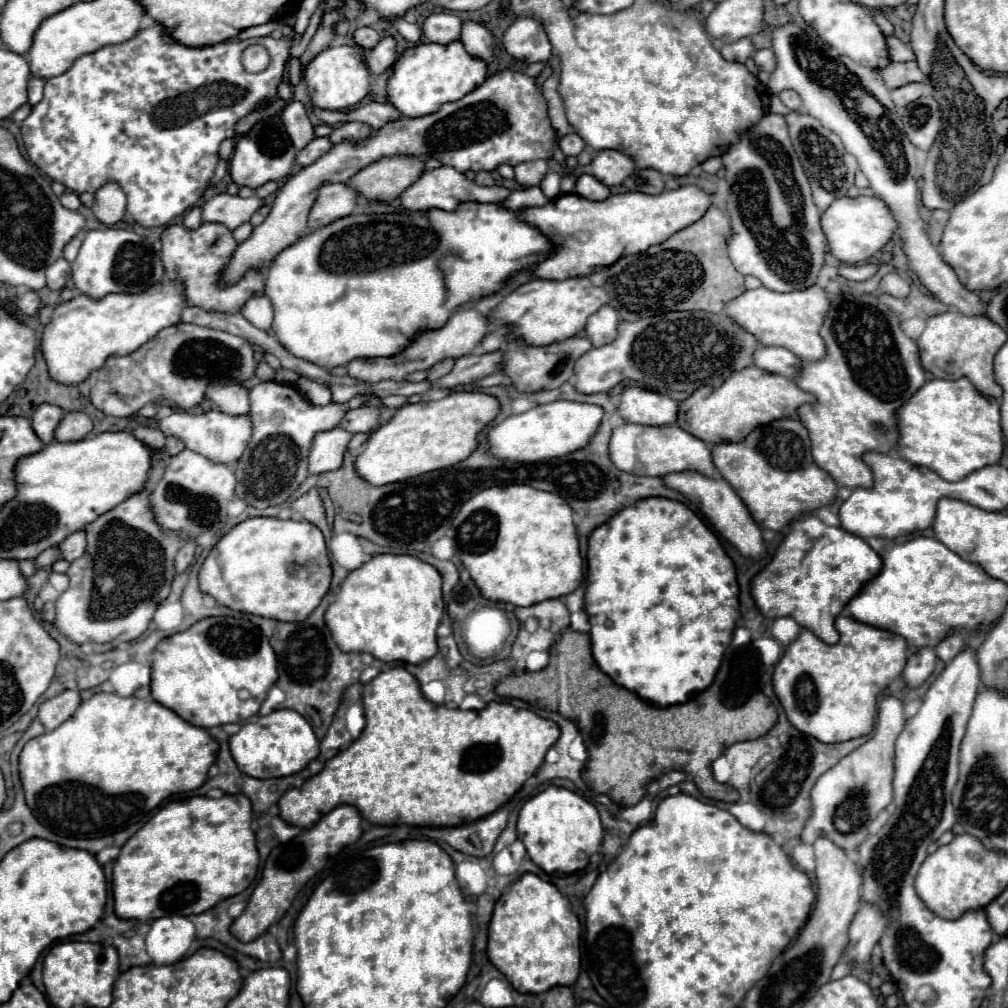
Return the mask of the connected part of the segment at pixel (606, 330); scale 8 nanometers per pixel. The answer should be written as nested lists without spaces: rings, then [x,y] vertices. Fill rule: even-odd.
[[[609,305],[601,307],[597,313],[593,313],[589,319],[587,319],[587,339],[593,343],[593,347],[601,347],[605,343],[611,343],[617,335],[617,323],[619,323],[619,317],[617,317],[617,311]]]

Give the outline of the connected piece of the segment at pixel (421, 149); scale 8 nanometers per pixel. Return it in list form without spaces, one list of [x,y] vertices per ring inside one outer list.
[[[513,63],[511,69],[493,73],[475,91],[463,99],[445,103],[437,113],[387,123],[375,135],[361,143],[339,143],[329,153],[319,157],[313,165],[303,167],[293,175],[277,193],[267,219],[253,227],[251,235],[237,245],[227,267],[221,271],[221,283],[237,283],[245,271],[263,271],[269,263],[289,245],[293,245],[307,229],[307,215],[317,199],[319,187],[327,183],[345,183],[357,171],[369,163],[389,155],[417,155],[421,159],[435,157],[443,165],[455,167],[457,171],[493,171],[497,165],[507,163],[515,167],[523,161],[549,159],[557,137],[547,117],[547,101],[535,87],[535,79],[527,77],[523,63]]]

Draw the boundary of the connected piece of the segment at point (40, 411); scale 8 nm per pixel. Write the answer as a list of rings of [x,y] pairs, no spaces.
[[[43,403],[43,405],[39,405],[37,409],[35,409],[35,413],[33,413],[33,421],[31,421],[31,425],[33,425],[33,431],[35,431],[35,435],[39,435],[39,439],[45,443],[45,445],[49,445],[51,441],[53,441],[53,431],[55,431],[55,427],[57,427],[57,423],[61,421],[61,417],[65,415],[65,411],[61,409],[61,407],[57,407],[57,405],[49,405],[49,403]]]

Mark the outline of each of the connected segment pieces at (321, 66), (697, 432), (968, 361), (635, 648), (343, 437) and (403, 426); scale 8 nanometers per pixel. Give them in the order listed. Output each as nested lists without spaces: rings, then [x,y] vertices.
[[[337,45],[337,47],[327,47],[323,49],[305,69],[303,73],[311,103],[321,109],[331,109],[331,111],[343,111],[347,107],[357,105],[367,93],[369,93],[369,83],[371,75],[365,65],[363,53],[357,47],[349,45]]]
[[[751,365],[729,375],[719,387],[699,387],[699,391],[693,391],[687,399],[683,399],[679,403],[679,425],[707,445],[741,441],[757,425],[795,415],[799,405],[813,401],[813,395],[799,389],[795,381],[775,373],[761,373],[759,367]]]
[[[945,311],[941,315],[927,319],[927,327],[919,335],[917,347],[923,369],[929,371],[933,377],[939,379],[967,377],[971,379],[971,383],[975,383],[979,393],[999,399],[1001,387],[993,379],[993,357],[1005,343],[1005,339],[1007,333],[997,323],[991,323],[991,319],[987,319],[985,315],[967,317],[959,311]]]
[[[649,497],[649,499],[641,499],[631,507],[625,507],[623,511],[615,513],[607,523],[603,523],[601,527],[597,527],[591,537],[589,537],[589,551],[587,551],[587,591],[585,591],[585,611],[589,615],[589,623],[591,623],[591,649],[593,649],[593,659],[599,665],[599,669],[603,673],[607,673],[617,685],[633,691],[637,697],[641,697],[647,703],[653,703],[657,707],[667,707],[667,705],[677,705],[677,703],[685,703],[691,699],[693,693],[701,693],[705,691],[719,665],[723,659],[725,649],[731,643],[733,631],[735,631],[735,623],[739,617],[739,585],[735,579],[735,567],[733,561],[727,557],[727,553],[723,551],[719,539],[707,529],[707,525],[683,503],[679,501],[671,501],[671,499],[663,499],[663,497]]]
[[[333,427],[331,431],[319,431],[311,441],[309,451],[309,473],[323,473],[339,469],[343,463],[343,453],[353,433]]]
[[[455,391],[441,401],[403,405],[385,425],[371,431],[365,449],[355,457],[355,473],[371,485],[387,485],[455,465],[475,451],[477,433],[493,421],[497,413],[497,399],[475,391]]]

